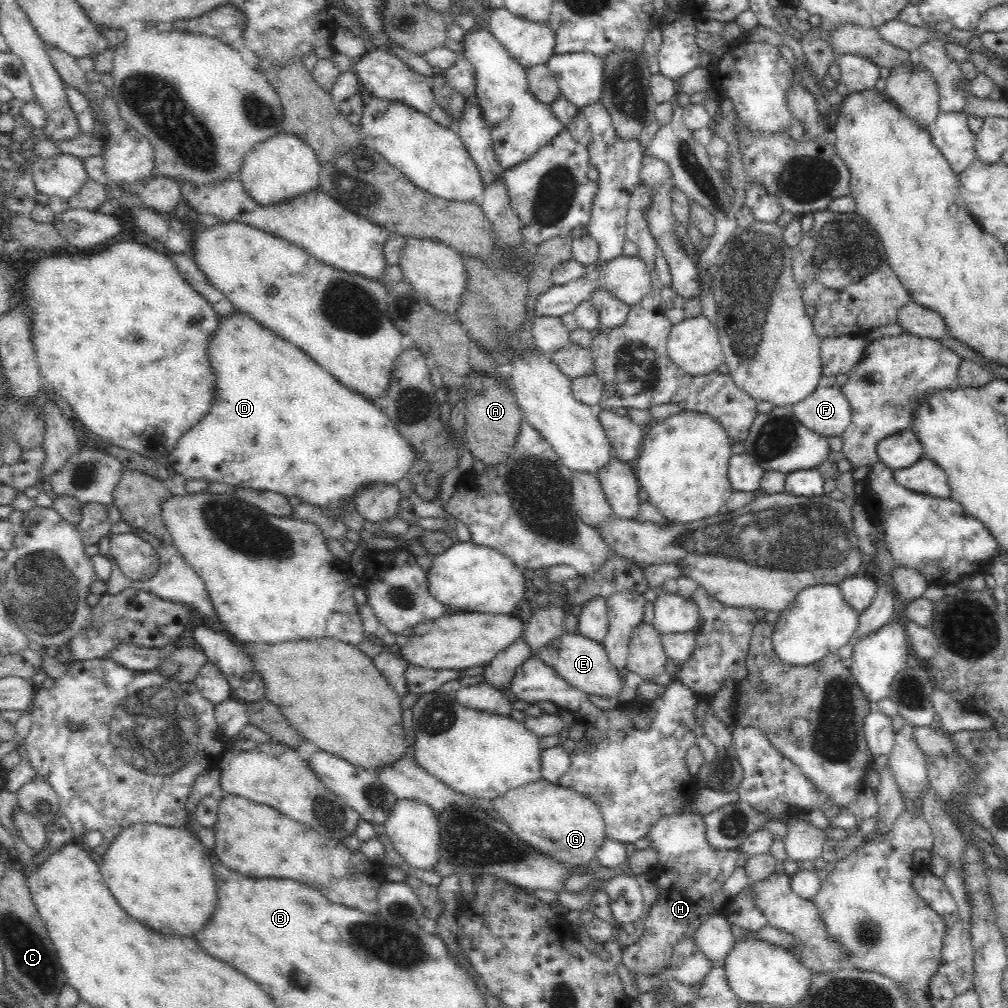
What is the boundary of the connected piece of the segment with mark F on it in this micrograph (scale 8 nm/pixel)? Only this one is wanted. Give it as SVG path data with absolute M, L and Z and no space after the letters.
M820 383L804 401L793 406L796 418L822 436L841 436L851 423L851 407L838 385Z

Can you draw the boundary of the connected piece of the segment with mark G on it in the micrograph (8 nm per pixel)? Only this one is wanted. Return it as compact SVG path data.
M546 779L509 790L505 795L489 800L488 803L498 813L499 818L520 837L520 840L544 854L550 854L552 858L568 866L576 867L595 858L596 851L607 837L601 810L588 797L574 793L572 789L566 789L557 783L548 782Z

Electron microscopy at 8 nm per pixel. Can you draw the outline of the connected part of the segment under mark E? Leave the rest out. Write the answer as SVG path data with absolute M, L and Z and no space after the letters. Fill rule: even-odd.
M564 634L554 640L552 646L541 650L537 658L542 659L546 665L552 667L568 685L589 695L601 696L608 699L617 698L625 685L623 677L619 674L607 657L602 643L592 642L582 634Z

